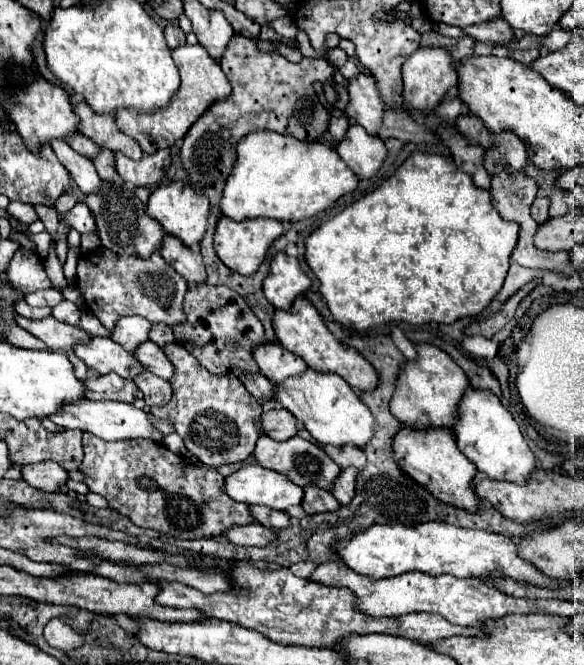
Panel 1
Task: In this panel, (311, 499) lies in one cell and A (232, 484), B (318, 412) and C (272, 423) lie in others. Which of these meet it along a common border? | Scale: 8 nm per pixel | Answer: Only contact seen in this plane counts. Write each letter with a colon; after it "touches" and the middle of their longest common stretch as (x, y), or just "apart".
A: touches (302, 495)
B: apart
C: apart

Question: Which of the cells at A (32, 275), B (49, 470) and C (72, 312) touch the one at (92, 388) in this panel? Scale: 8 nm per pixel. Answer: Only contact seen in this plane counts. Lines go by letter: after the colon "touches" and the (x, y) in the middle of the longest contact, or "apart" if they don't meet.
A: apart
B: apart
C: apart

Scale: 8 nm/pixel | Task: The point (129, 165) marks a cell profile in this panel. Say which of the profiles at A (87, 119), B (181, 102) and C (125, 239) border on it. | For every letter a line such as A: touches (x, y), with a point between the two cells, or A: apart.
A: touches (128, 156)
B: touches (156, 151)
C: touches (126, 183)

